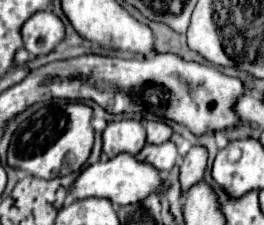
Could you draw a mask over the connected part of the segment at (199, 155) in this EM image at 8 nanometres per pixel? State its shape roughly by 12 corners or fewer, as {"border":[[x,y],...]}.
{"border":[[194,146],[180,162],[180,186],[188,192],[202,180],[208,152]]}

